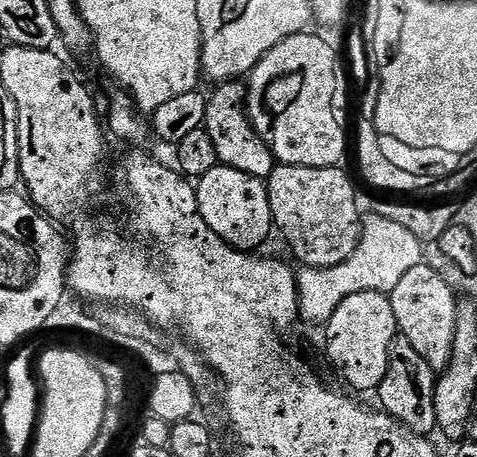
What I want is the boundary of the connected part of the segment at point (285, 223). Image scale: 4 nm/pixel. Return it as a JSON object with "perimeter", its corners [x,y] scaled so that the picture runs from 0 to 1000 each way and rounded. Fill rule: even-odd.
{"perimeter":[[[583,357],[560,396],[568,468],[579,505],[614,540],[614,560],[625,580],[642,586],[692,586],[711,582],[744,556],[757,527],[761,462],[748,449],[748,411],[740,394],[721,376],[721,365],[654,368]]]}

